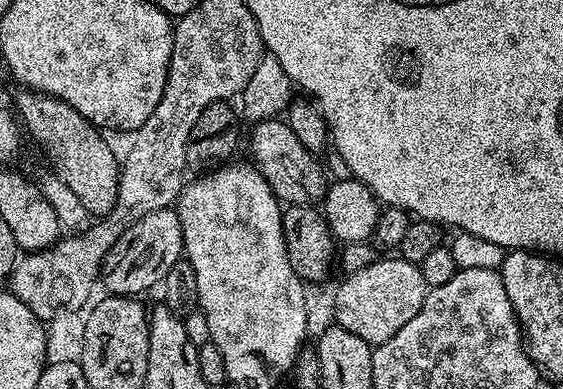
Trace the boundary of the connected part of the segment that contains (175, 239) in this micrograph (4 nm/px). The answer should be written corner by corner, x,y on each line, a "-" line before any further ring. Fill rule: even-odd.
174,208
158,210
148,217
128,224
108,251
101,272
106,292
113,295
137,297
155,286
160,286
169,269
183,257
183,230

